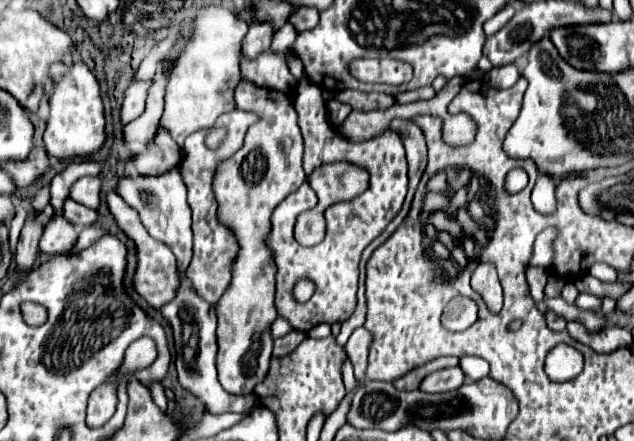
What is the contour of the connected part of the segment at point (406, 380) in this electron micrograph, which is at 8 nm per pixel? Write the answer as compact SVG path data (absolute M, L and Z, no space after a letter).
M442 357L442 359L434 359L434 361L428 361L426 365L418 367L418 369L412 369L412 373L406 373L402 377L398 377L394 381L394 387L400 389L400 391L414 391L418 389L418 383L432 371L438 371L442 367L456 367L458 365L458 359L456 357Z

